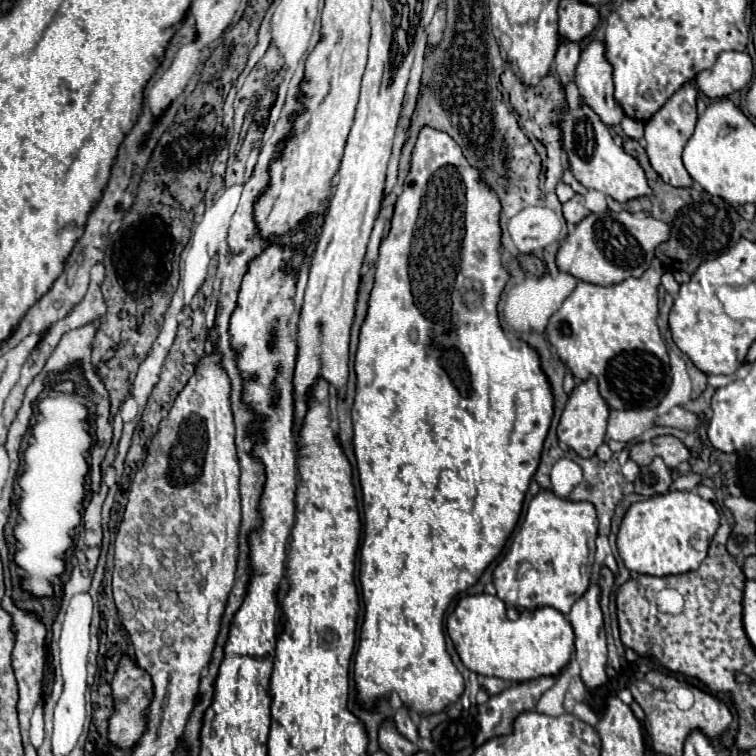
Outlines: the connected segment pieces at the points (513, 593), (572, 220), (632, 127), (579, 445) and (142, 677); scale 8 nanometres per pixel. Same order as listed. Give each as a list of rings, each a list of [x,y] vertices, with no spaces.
[[[540,491],[528,505],[526,519],[516,531],[512,539],[512,547],[508,555],[498,563],[494,569],[494,587],[498,597],[508,607],[508,617],[516,619],[522,611],[554,607],[560,613],[570,613],[570,607],[580,599],[586,589],[590,587],[592,573],[594,573],[594,555],[596,555],[596,541],[598,537],[598,519],[592,503],[574,503],[568,499],[556,497],[552,491]]]
[[[576,195],[574,199],[566,201],[562,205],[562,211],[564,211],[564,219],[570,223],[570,225],[576,225],[580,223],[586,215],[590,215],[590,211],[584,207],[584,197],[582,195]]]
[[[630,117],[622,119],[622,129],[632,139],[642,139],[644,135],[644,125],[640,121],[636,121],[636,119],[630,119]]]
[[[590,377],[584,383],[578,383],[574,387],[574,391],[568,397],[568,403],[564,407],[564,413],[560,417],[556,435],[562,443],[566,443],[570,449],[574,449],[582,459],[594,457],[596,449],[604,443],[606,437],[606,421],[608,421],[610,409],[606,405],[606,401],[600,397],[598,393],[598,381],[594,377]]]
[[[124,653],[120,657],[120,663],[112,677],[110,687],[112,687],[114,711],[108,719],[108,743],[118,749],[134,749],[146,731],[146,723],[148,723],[148,715],[150,715],[150,699],[146,695],[148,695],[148,691],[152,691],[152,679],[136,661],[130,659],[128,653]]]

